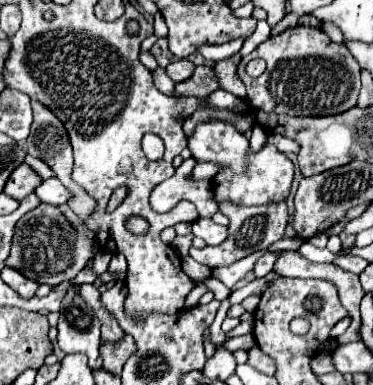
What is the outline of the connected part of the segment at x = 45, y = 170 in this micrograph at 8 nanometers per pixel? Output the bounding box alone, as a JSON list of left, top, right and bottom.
[24,154,55,180]

